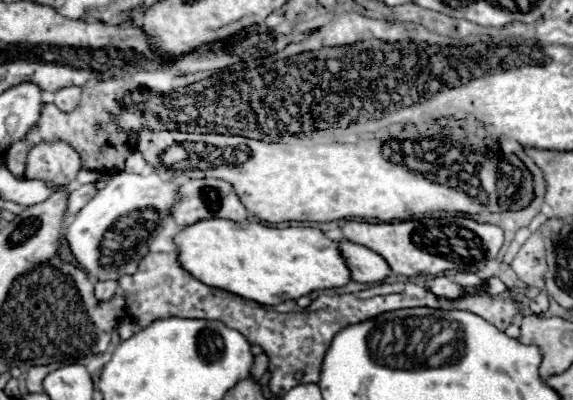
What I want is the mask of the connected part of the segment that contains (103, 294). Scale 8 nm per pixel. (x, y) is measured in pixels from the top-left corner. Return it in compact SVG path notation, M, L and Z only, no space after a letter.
M96 282L96 288L94 288L94 294L98 300L110 300L114 294L116 294L116 288L118 288L118 282Z

